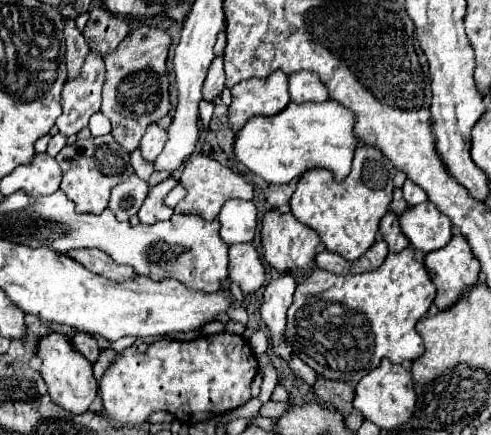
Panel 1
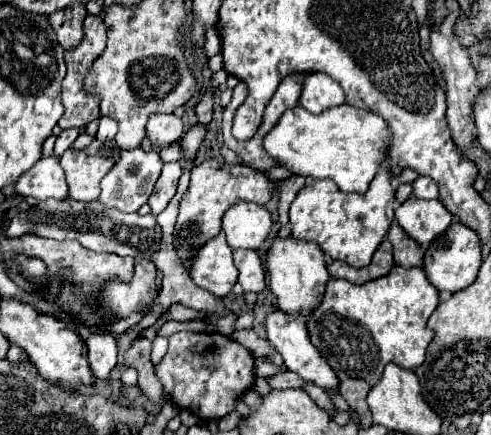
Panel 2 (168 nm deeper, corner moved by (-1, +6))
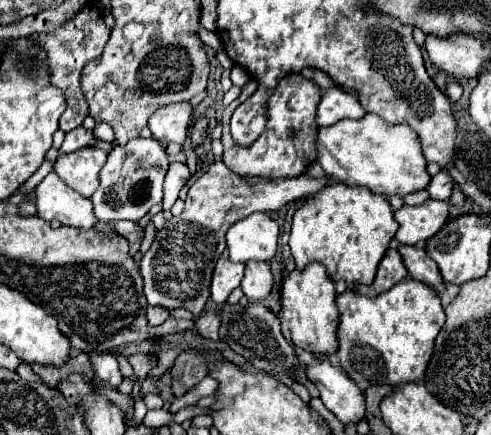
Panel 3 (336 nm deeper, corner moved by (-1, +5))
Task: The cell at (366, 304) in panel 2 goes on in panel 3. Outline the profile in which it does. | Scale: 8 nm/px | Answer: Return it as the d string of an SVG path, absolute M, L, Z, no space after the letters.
M410 276L402 278L388 292L366 298L354 290L336 296L340 324L336 330L338 350L334 360L340 368L360 386L372 384L406 384L424 376L434 350L434 338L444 326L444 308L438 292L424 284L414 282Z

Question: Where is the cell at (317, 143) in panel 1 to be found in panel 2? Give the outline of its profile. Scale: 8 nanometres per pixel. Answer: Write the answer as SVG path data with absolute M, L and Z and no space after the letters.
M298 105L294 109L288 109L280 117L278 125L266 135L264 149L294 175L332 179L344 193L364 193L380 167L386 167L394 177L402 173L400 165L392 165L388 161L386 147L390 143L390 137L392 131L376 113L352 105L340 105L328 109L326 113L314 115Z

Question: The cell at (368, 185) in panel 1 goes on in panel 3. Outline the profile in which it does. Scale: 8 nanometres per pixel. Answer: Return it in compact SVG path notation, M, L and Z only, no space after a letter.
M340 182L326 184L320 192L306 198L294 212L290 250L296 260L296 268L304 268L316 260L328 268L330 278L346 280L348 288L354 284L372 284L378 262L388 250L390 240L398 230L394 210L384 194L370 190L342 190Z

